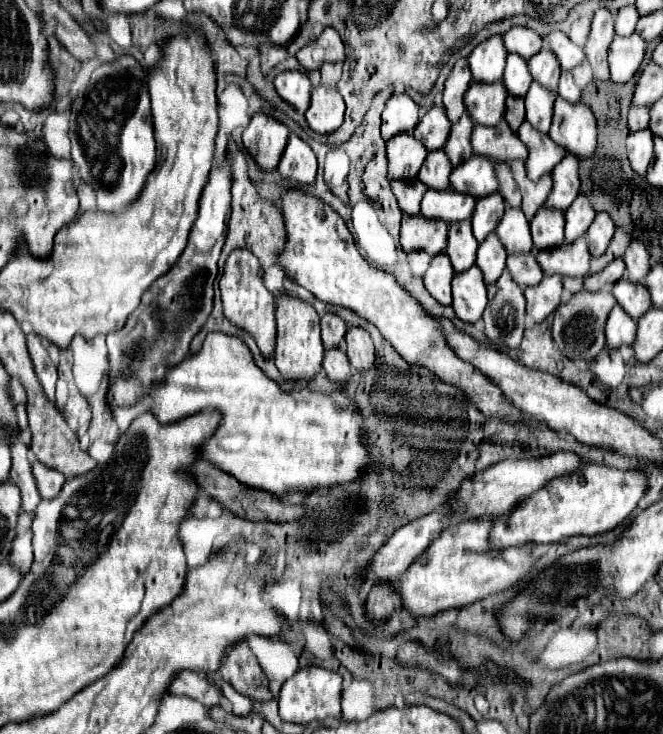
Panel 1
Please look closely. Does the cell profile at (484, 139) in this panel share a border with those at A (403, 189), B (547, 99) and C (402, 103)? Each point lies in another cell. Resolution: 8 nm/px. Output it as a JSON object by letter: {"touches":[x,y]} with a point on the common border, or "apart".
{"A":"apart","B":"apart","C":"apart"}

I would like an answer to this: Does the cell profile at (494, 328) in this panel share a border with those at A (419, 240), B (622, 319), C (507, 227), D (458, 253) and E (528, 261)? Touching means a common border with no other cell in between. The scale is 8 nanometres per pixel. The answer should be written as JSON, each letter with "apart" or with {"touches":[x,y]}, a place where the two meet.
{"A":"apart","B":"apart","C":"apart","D":"apart","E":{"touches":[514,279]}}

